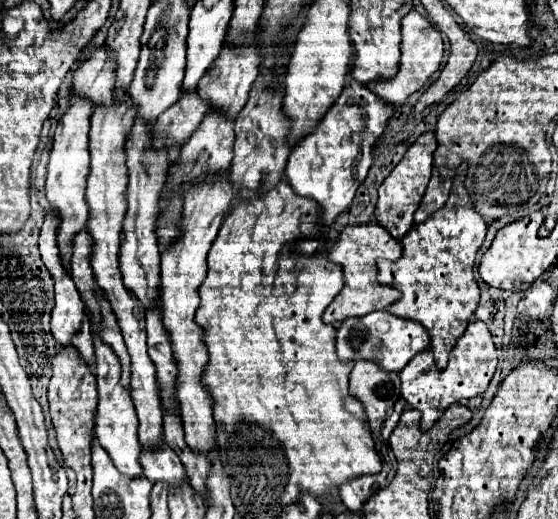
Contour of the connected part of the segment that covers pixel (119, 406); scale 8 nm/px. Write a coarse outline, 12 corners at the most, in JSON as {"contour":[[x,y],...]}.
{"contour":[[94,339],[96,439],[116,469],[142,477],[142,445],[120,361]]}

